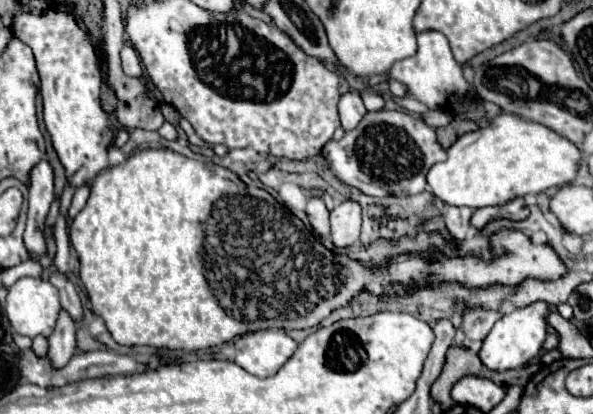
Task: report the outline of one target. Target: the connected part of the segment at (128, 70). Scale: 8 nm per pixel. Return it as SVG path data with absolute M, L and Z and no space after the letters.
M130 44L122 46L122 68L124 68L126 76L136 76L136 78L140 78L144 72L142 62L138 58L138 52Z

